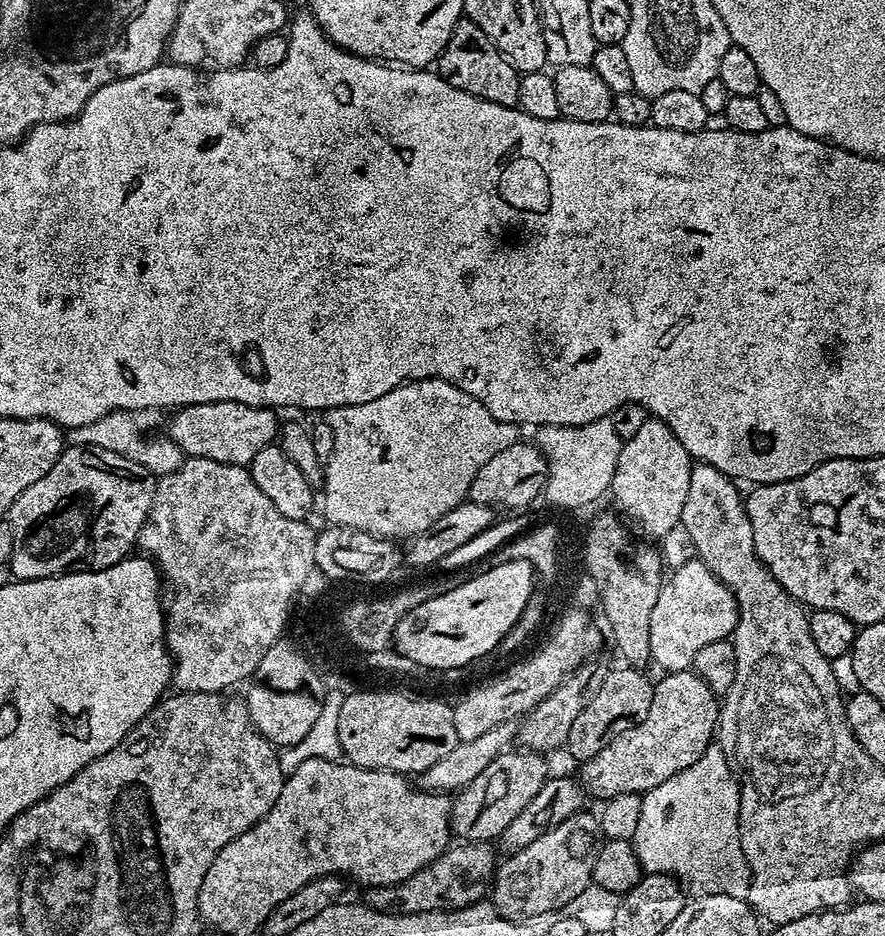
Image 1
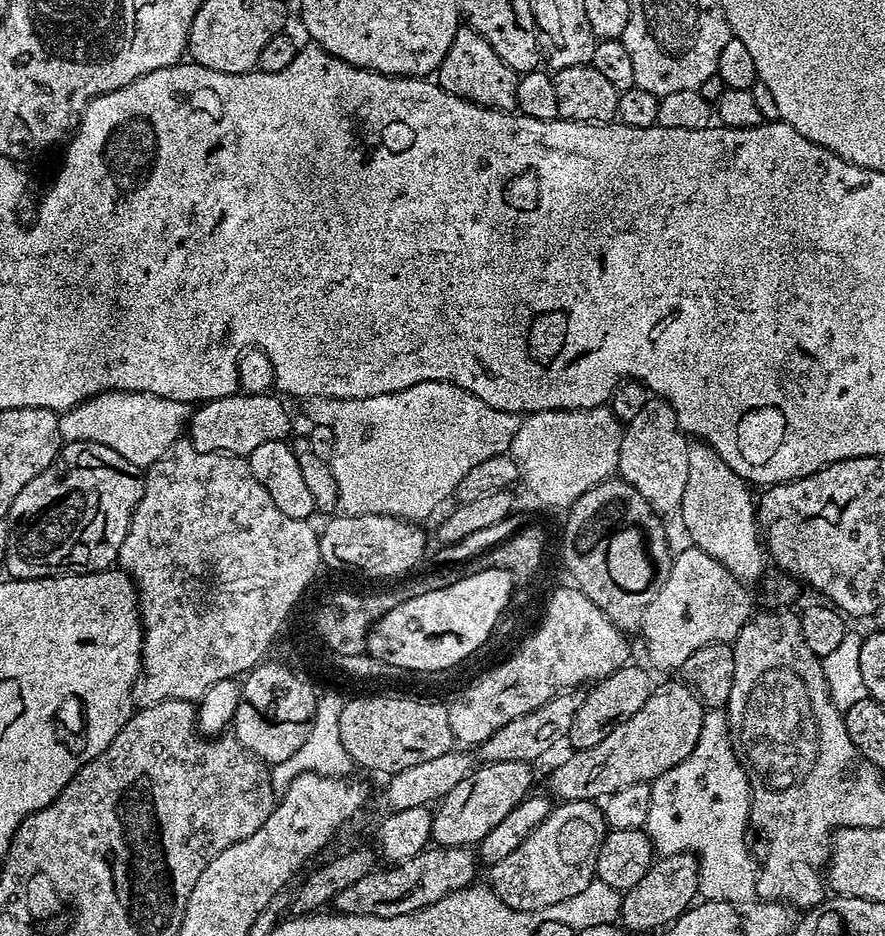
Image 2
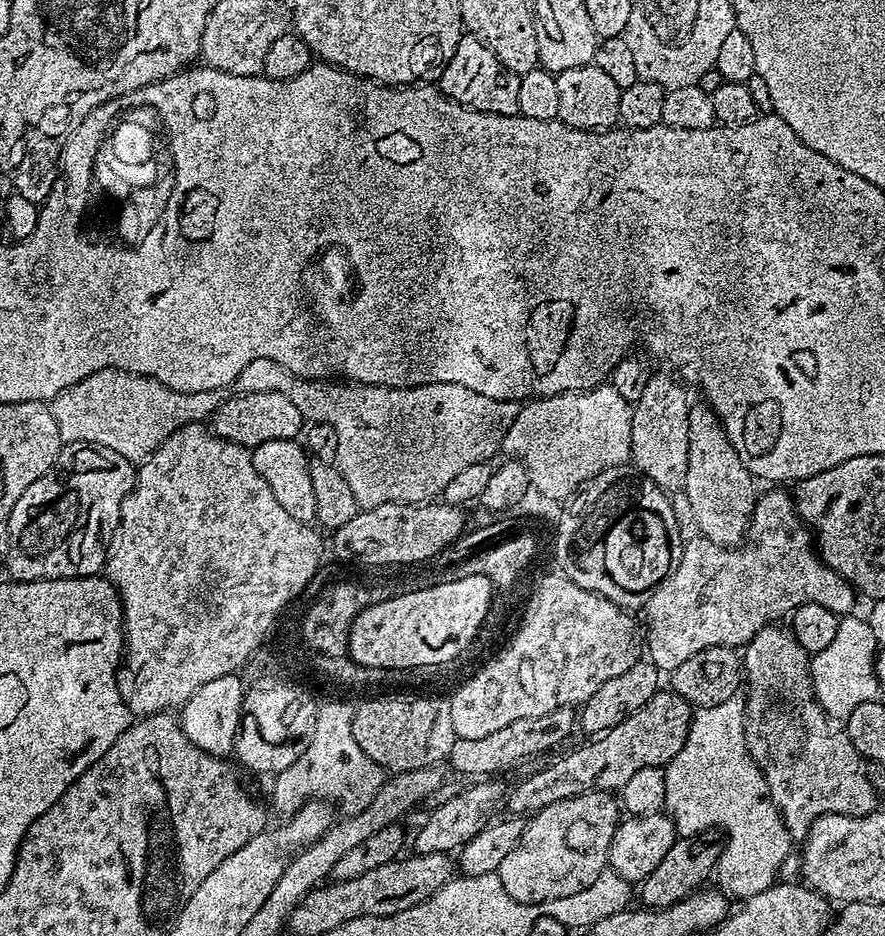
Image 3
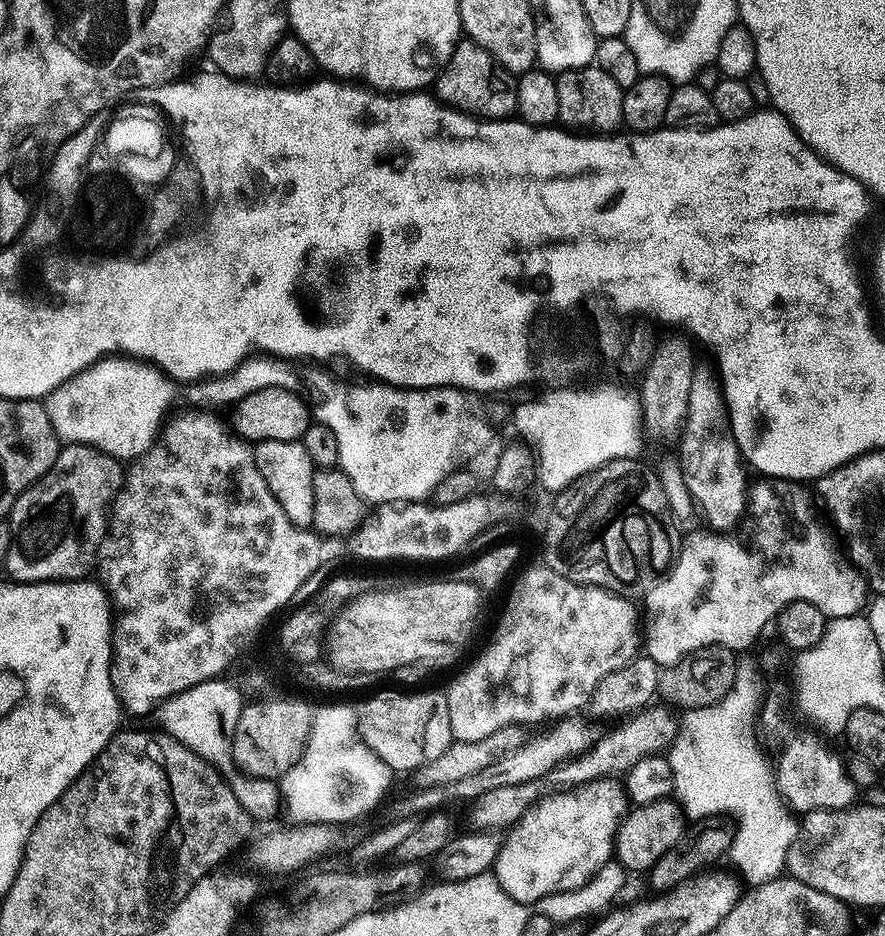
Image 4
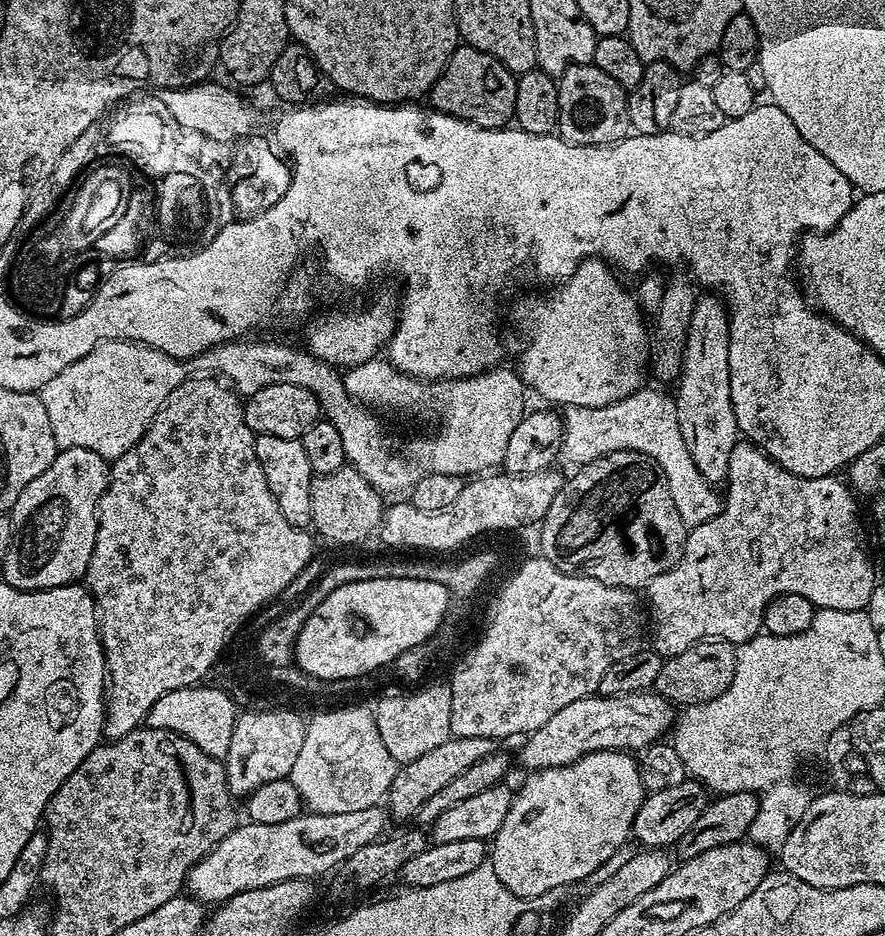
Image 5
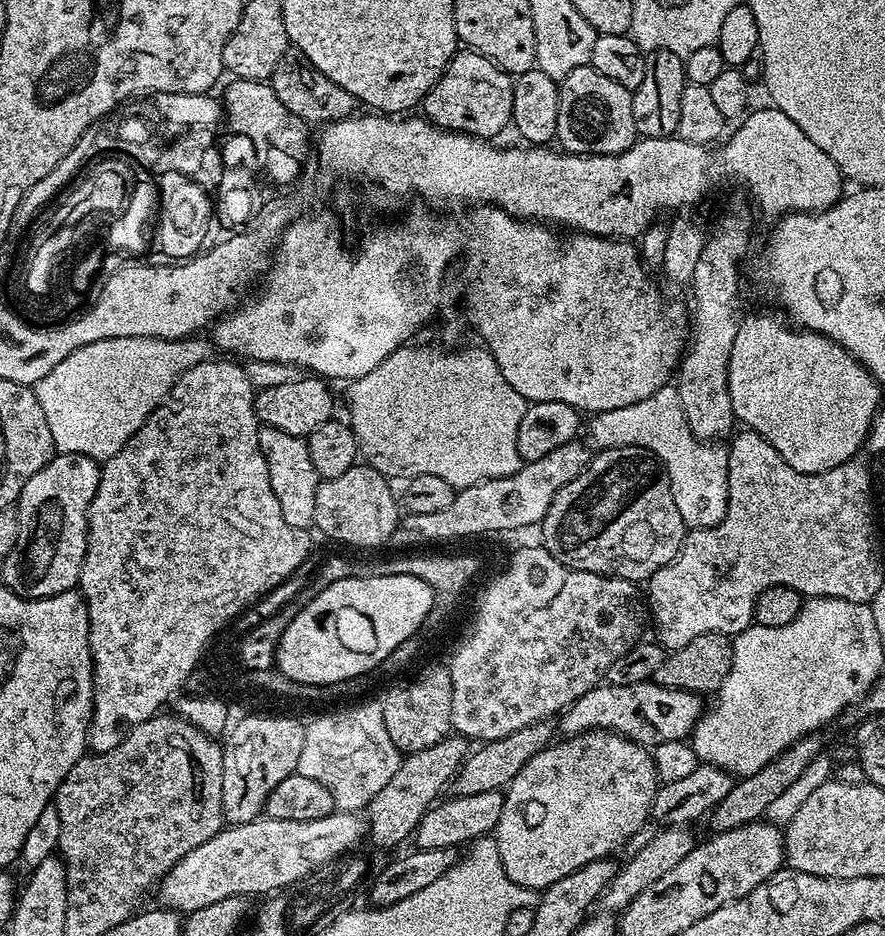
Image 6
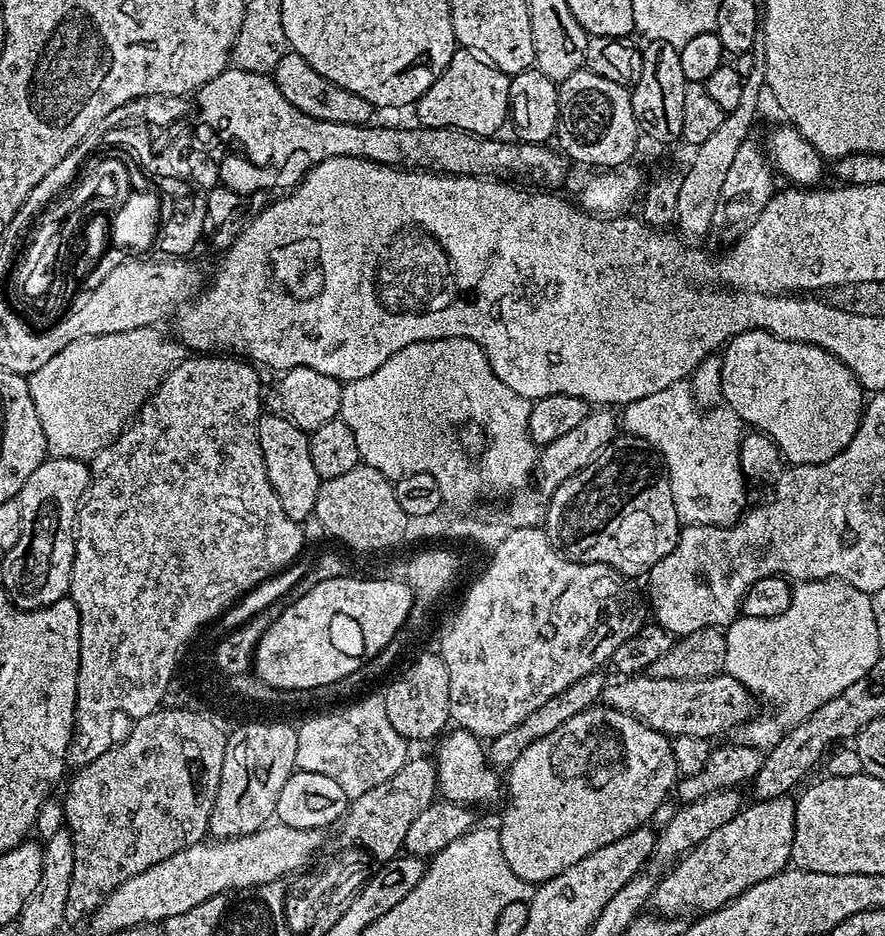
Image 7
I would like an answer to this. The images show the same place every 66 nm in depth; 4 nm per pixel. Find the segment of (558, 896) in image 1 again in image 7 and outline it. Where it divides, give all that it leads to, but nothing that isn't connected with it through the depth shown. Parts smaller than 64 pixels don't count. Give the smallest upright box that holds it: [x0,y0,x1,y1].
[498,706,678,886]

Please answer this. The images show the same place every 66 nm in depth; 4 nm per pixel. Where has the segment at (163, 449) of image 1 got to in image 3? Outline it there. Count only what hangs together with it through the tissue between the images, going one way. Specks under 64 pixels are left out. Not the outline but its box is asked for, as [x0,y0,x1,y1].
[50,367,225,462]

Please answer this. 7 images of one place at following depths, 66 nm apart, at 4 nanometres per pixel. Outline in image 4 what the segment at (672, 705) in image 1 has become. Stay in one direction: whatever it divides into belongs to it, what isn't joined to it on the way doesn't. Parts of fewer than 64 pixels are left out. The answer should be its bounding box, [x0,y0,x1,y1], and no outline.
[468,706,678,833]

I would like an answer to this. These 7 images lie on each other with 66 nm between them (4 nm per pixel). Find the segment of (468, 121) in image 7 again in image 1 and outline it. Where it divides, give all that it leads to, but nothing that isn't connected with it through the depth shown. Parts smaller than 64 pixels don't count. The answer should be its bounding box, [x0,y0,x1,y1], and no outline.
[438,22,521,108]

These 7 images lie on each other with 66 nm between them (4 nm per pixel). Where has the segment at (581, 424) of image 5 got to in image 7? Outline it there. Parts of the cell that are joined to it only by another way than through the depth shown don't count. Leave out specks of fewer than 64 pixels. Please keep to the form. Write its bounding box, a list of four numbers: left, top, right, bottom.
[623,380,749,528]

